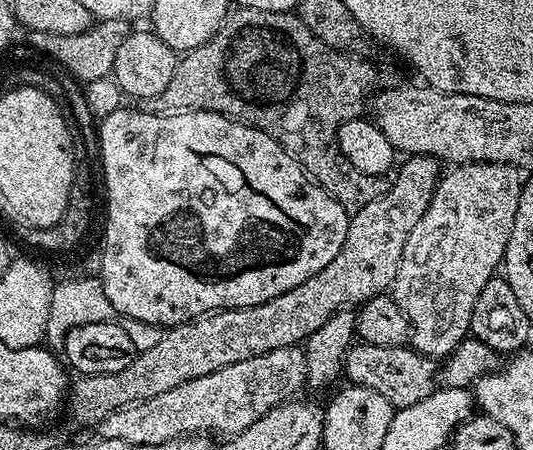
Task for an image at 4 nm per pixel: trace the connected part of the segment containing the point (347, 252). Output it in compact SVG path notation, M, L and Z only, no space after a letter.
M413 154L405 157L403 161L404 167L400 171L399 169L395 171L396 179L394 177L391 179L388 191L349 217L346 240L338 256L334 256L334 260L330 260L330 264L326 264L322 272L310 276L310 280L298 284L298 288L290 288L290 292L274 296L274 300L266 300L262 304L247 306L241 310L213 310L211 314L203 314L201 318L191 318L180 326L165 329L162 340L158 340L154 348L139 351L136 358L130 360L126 368L122 368L122 372L102 372L77 377L69 385L66 395L69 420L76 426L99 427L100 422L106 420L106 416L110 416L110 412L126 404L150 400L150 396L162 396L170 392L170 388L186 384L186 380L198 380L198 376L206 376L218 368L226 368L235 361L262 356L273 352L274 349L295 347L314 332L318 332L318 328L322 328L322 324L326 324L326 320L330 320L330 316L334 316L338 310L359 307L374 296L385 293L398 273L398 264L402 259L402 248L405 247L406 238L413 231L414 224L418 223L426 212L431 202L432 191L442 174L441 163L425 154Z

